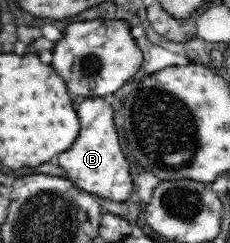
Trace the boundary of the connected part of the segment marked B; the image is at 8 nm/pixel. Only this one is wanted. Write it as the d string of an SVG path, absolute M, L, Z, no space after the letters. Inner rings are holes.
M89 98L83 104L77 106L77 114L79 114L79 122L81 122L81 134L75 140L75 144L71 146L71 150L59 154L59 166L69 174L67 178L73 184L77 184L79 188L87 190L87 193L91 192L91 194L103 196L103 198L100 198L102 201L105 198L109 198L113 202L129 200L131 194L133 194L133 182L131 182L131 174L129 174L129 162L125 160L121 144L119 144L119 138L117 138L117 128L115 128L115 122L113 122L111 104L107 104L103 98Z

